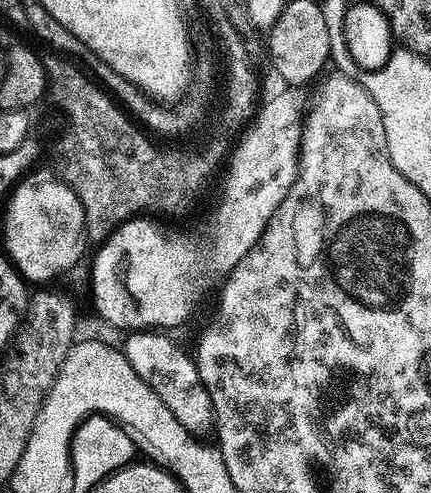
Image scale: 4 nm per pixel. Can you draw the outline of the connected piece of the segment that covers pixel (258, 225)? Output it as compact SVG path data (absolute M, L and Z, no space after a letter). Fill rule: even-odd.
M282 90L286 91L257 108L252 122L242 131L242 140L233 144L218 204L207 213L202 231L181 231L157 223L154 217L135 217L119 224L97 248L90 291L104 322L119 327L122 333L170 329L166 327L188 322L198 302L258 243L298 172L304 99L297 90Z

